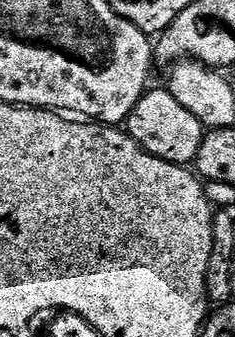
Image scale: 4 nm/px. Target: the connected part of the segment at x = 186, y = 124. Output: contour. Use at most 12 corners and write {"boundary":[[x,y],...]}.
{"boundary":[[168,88],[147,89],[124,129],[152,156],[197,159],[200,120]]}

